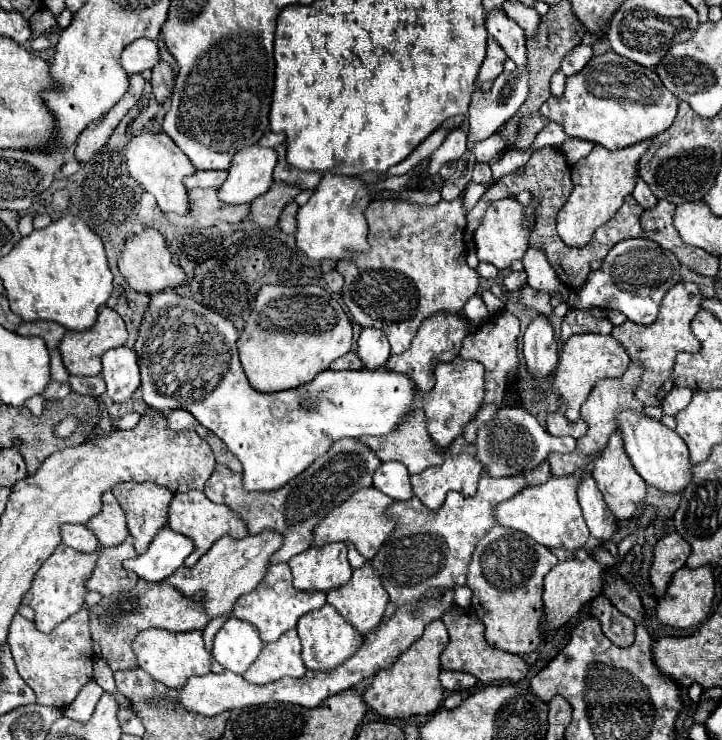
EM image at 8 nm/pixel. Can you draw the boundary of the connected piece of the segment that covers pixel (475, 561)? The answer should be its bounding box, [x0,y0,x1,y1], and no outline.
[467,526,557,656]

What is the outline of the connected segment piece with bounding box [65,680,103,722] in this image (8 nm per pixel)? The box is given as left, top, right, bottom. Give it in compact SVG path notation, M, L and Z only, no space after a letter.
M89 680L81 692L77 694L77 698L73 700L73 704L69 704L65 708L65 716L69 716L71 720L77 720L77 722L87 722L91 716L93 716L93 710L95 710L95 704L99 702L103 690L101 686L95 682L95 680Z

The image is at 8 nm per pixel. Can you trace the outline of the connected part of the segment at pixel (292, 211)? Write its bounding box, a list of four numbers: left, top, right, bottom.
[279,202,299,234]

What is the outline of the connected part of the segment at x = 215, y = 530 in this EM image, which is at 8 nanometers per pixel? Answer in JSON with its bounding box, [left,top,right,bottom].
[169,490,247,566]

